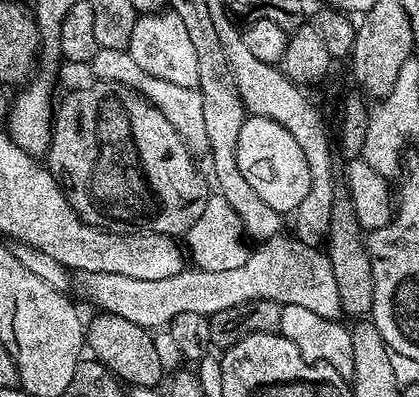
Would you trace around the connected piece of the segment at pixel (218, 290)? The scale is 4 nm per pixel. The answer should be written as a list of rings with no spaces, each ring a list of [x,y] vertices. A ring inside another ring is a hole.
[[[287,235],[262,241],[256,247],[259,249],[248,251],[245,263],[234,270],[204,272],[202,268],[192,267],[169,278],[129,278],[129,274],[88,272],[82,277],[83,288],[98,309],[137,322],[137,326],[148,330],[170,325],[177,314],[192,312],[210,318],[221,310],[229,310],[229,306],[250,300],[305,306],[326,320],[339,320],[343,312],[341,294],[337,294],[337,281],[326,251]]]

